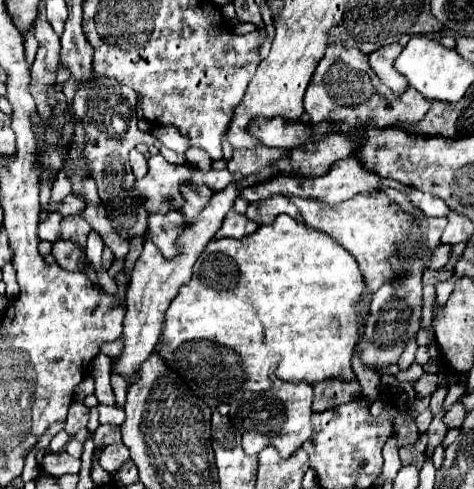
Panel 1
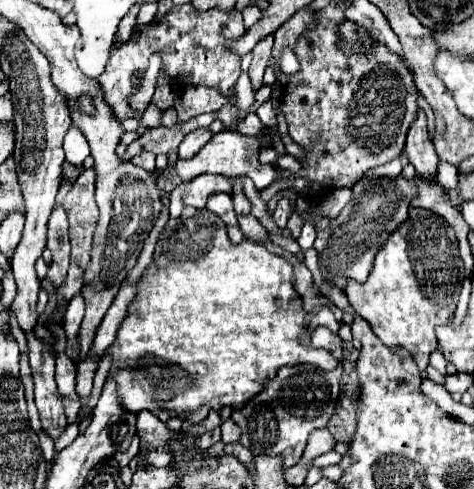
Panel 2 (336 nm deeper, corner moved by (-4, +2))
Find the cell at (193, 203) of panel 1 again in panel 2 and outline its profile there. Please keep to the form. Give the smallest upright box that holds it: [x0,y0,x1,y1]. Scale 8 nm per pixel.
[179,127,213,159]

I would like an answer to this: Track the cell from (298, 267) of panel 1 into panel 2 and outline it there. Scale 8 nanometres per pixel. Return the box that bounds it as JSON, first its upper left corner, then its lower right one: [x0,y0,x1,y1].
[105,207,339,423]

